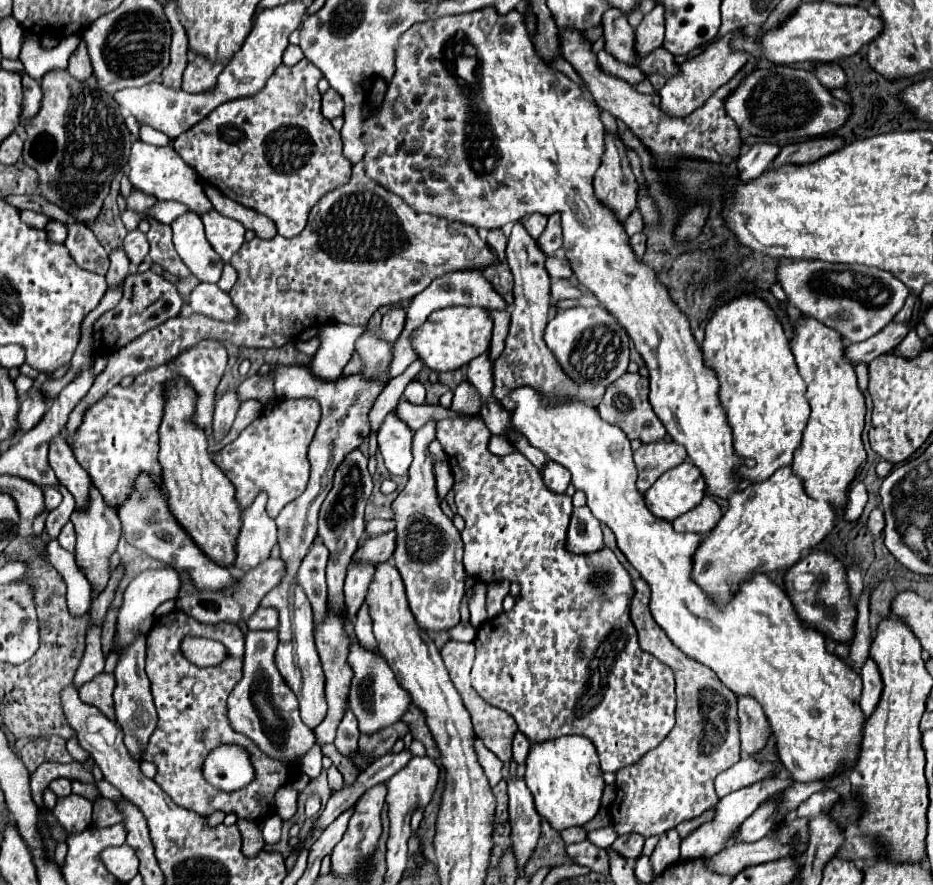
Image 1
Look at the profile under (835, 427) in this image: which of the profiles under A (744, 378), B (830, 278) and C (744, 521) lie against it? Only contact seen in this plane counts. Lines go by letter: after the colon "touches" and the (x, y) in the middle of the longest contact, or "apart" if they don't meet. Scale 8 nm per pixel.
A: touches (804, 395)
B: touches (825, 325)
C: touches (810, 495)

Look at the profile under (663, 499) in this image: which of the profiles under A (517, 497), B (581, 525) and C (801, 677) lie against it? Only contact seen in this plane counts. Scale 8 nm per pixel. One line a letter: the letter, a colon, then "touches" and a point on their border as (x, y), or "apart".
A: apart
B: apart
C: touches (652, 512)

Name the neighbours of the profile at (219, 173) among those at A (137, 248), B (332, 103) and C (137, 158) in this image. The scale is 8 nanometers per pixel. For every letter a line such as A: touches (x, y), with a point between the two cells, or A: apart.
A: apart
B: touches (321, 110)
C: touches (188, 164)

